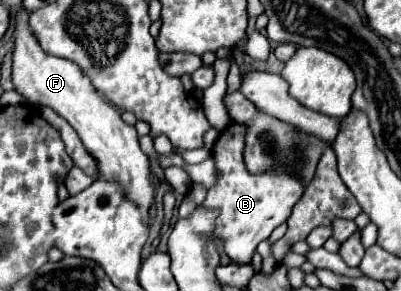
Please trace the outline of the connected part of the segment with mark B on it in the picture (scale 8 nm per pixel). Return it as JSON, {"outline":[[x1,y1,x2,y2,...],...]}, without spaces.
{"outline":[[232,123,226,131,220,133,212,149,212,155,216,157,218,181,214,187,208,189,206,199,200,205,204,209,220,211,214,223,212,237,218,237,222,241,224,253,230,257,230,263,234,265,246,265,252,259,258,243,264,241,278,225,288,221,292,207,304,193,300,179,290,171,274,169,264,175,248,173,242,159,242,147,244,147,242,125]]}

